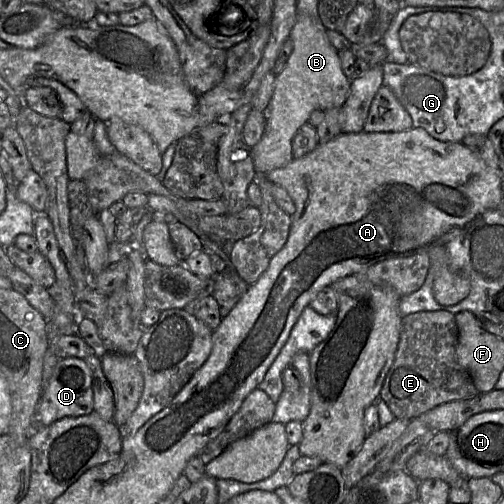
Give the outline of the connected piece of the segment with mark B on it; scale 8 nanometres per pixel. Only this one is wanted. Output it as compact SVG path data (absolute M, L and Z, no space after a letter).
M297 16L290 33L293 51L284 70L276 76L273 93L265 110L266 126L261 139L252 147L257 173L281 168L292 159L292 139L316 110L341 108L350 93L351 80L344 74L339 51L330 43L327 29L319 17Z

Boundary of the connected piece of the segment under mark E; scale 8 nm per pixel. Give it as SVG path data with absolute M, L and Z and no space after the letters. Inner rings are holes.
M420 311L402 317L395 359L379 396L395 418L412 420L444 403L471 399L480 394L469 372L457 362L457 341L458 330L453 313Z

